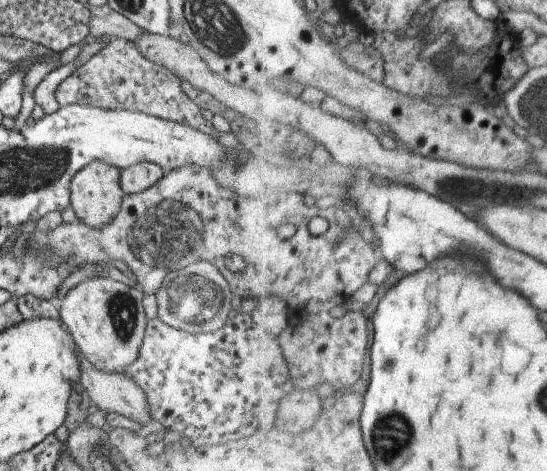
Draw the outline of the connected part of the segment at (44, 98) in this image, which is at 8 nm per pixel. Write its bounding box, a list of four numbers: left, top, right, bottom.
[32,61,77,115]

